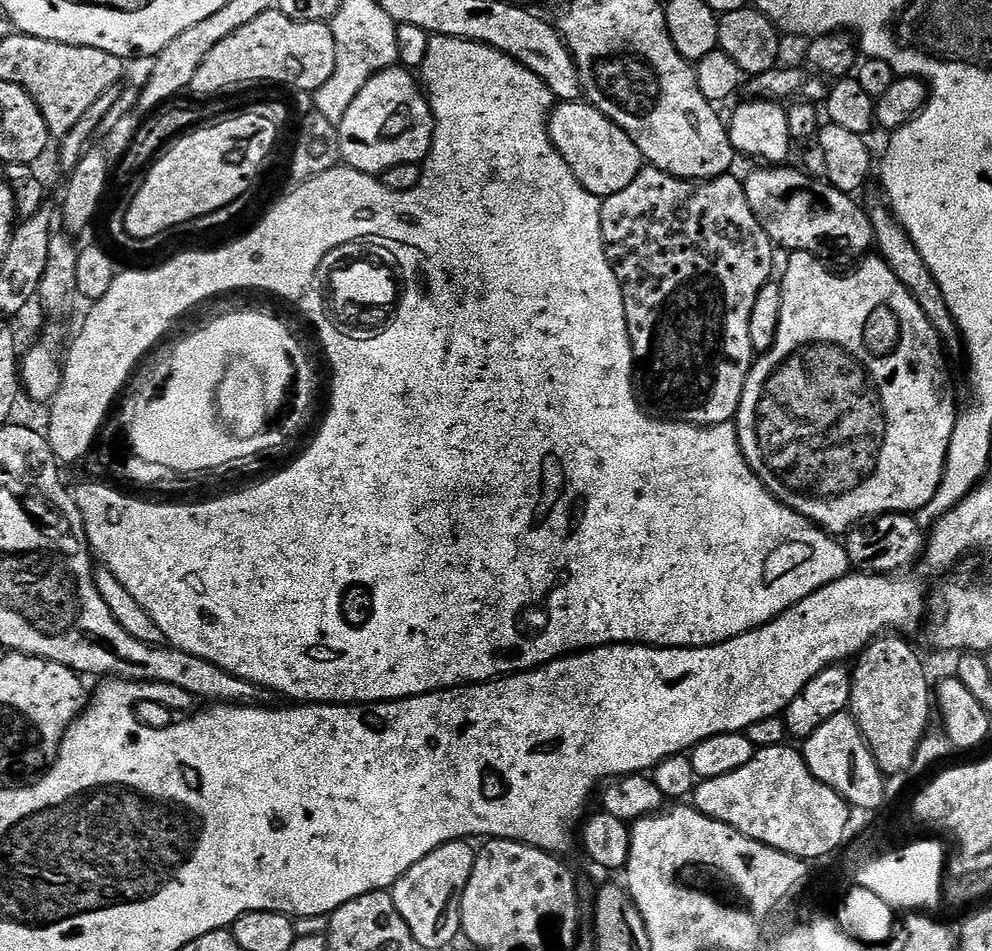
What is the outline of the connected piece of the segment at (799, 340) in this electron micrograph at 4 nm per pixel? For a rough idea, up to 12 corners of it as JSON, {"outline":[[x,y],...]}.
{"outline":[[793,252],[734,423],[829,534],[919,513],[958,415],[884,260]]}

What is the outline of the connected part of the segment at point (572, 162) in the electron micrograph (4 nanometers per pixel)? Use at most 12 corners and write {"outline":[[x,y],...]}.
{"outline":[[557,103],[548,129],[574,178],[603,198],[646,166],[594,104]]}

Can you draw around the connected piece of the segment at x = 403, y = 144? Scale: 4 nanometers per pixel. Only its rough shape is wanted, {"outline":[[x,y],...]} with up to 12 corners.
{"outline":[[403,66],[382,70],[338,125],[347,167],[423,165],[436,123]]}

